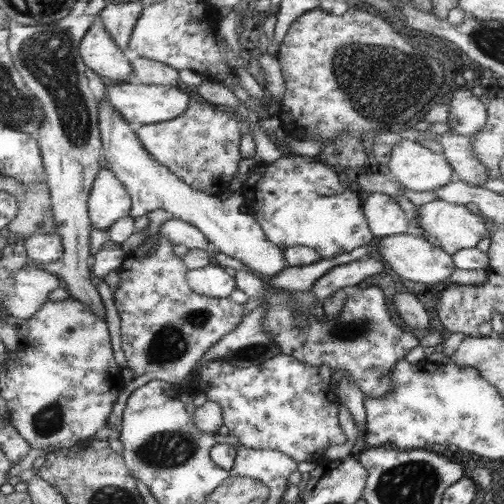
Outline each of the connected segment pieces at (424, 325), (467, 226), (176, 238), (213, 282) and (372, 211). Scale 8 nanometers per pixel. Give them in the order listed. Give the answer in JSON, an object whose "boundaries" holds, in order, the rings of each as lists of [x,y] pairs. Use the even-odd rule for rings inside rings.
{"boundaries":[[[[411,292],[397,294],[393,300],[395,310],[411,329],[429,329],[431,327],[431,310]]],[[[437,199],[430,201],[420,208],[420,217],[417,223],[421,225],[421,236],[425,237],[431,244],[443,248],[443,250],[454,255],[459,250],[467,250],[467,248],[477,248],[487,236],[493,242],[493,232],[487,228],[487,220],[481,214],[471,212],[467,206],[459,206],[451,204],[447,201]]],[[[172,218],[161,223],[158,233],[167,237],[169,241],[173,241],[173,244],[181,244],[188,249],[209,250],[209,246],[211,246],[211,241],[199,228],[190,225],[189,222],[179,220],[179,218]]],[[[218,264],[190,269],[187,272],[187,283],[193,291],[211,298],[229,298],[238,288],[235,275],[231,276],[224,267]]],[[[370,193],[363,203],[364,213],[375,236],[405,234],[410,220],[399,201],[387,193]]]]}

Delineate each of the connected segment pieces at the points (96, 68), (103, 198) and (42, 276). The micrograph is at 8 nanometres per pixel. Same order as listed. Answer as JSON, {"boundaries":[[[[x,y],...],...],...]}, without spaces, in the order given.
{"boundaries":[[[[93,24],[80,44],[80,53],[86,66],[98,76],[125,83],[131,72],[132,62],[103,25]]],[[[103,167],[97,173],[88,202],[93,229],[110,230],[117,220],[132,216],[132,205],[133,197],[125,183],[117,179],[113,170]]],[[[33,265],[13,272],[15,283],[9,287],[7,297],[1,301],[11,316],[29,320],[49,300],[51,292],[63,286],[59,276]]]]}

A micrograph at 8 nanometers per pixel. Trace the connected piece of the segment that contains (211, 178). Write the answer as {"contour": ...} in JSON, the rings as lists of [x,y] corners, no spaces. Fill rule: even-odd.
{"contour":[[[198,93],[193,96],[193,102],[183,116],[142,125],[136,132],[143,141],[143,147],[181,180],[201,192],[221,197],[230,188],[242,162],[239,144],[244,133],[241,131],[243,123],[238,116],[229,114],[229,110],[219,110]]]}

